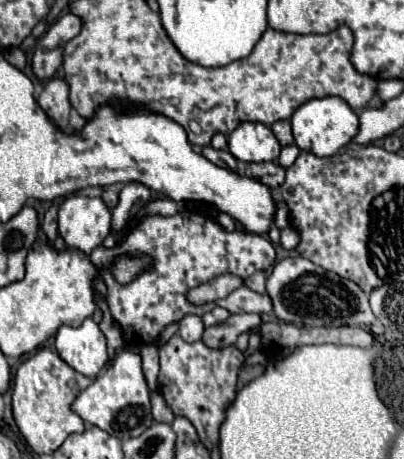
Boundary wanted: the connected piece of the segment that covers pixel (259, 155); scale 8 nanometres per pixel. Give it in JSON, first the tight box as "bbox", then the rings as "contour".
{"bbox":[228,122,281,162],"contour":[[[241,122],[228,137],[228,150],[241,162],[277,160],[281,144],[269,126],[261,122]]]}

